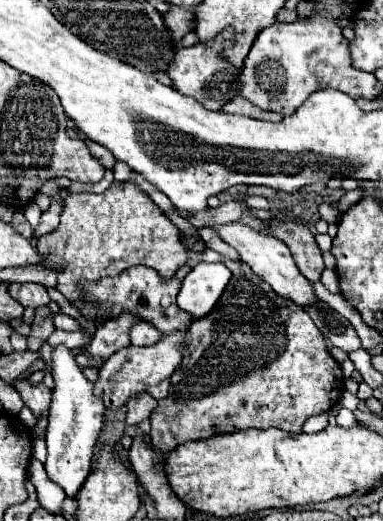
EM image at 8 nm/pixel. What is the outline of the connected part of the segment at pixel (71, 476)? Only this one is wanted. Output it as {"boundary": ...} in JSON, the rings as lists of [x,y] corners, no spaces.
{"boundary":[[[65,345],[53,347],[51,375],[55,381],[55,389],[53,389],[53,401],[49,407],[49,425],[45,435],[45,441],[47,441],[45,471],[49,479],[61,485],[69,497],[75,497],[83,487],[85,477],[89,475],[93,465],[93,447],[103,427],[105,405],[99,397],[95,397],[93,393],[95,383],[81,373],[69,347]]]}

